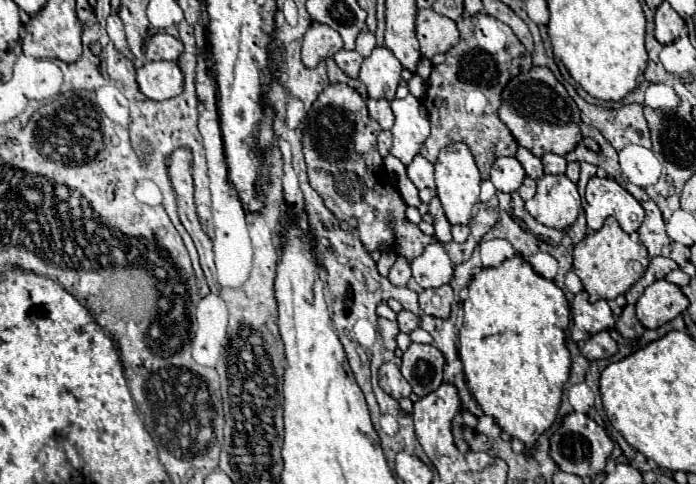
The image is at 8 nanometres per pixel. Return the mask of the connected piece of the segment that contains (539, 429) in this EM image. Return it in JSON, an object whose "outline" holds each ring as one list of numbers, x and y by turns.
{"outline":[[520,255,500,267,482,269,468,291,458,349,466,383,484,415,492,417,506,435,520,439,524,453,532,457,538,437,556,421,562,387,570,377,572,361,564,343,570,305,562,289,538,275]]}

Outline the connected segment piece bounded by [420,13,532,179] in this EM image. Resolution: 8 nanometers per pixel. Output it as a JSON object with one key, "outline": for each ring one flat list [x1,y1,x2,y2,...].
{"outline":[[486,13,462,17,458,21,458,29,460,41,446,53,446,61,442,65,432,67,432,75,428,79,424,107,430,113,432,133,424,141,420,155,430,163,436,163,440,149,460,141,472,151,482,179,490,179,490,167,496,157,514,155,518,149,510,129,498,119,500,93,512,77,532,69,532,57,524,45,512,37,512,29,508,29,508,25,492,21]]}

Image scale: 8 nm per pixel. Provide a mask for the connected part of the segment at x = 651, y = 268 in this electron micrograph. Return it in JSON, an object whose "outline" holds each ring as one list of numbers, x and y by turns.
{"outline":[[652,257,652,259,650,259,650,265,648,265,648,269,646,269,646,273,644,273,644,277,638,279,636,285,626,293,628,303,634,305,634,303,638,301,638,297,642,295,642,291,644,291,650,283,654,283,656,279,664,279,664,277,666,277,670,271,674,271,674,269,678,269,678,265,676,265,672,259,668,259,668,257]]}

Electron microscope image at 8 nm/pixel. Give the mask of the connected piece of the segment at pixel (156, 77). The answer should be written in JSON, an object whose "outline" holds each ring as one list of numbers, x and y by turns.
{"outline":[[174,61,146,63,136,71,138,89,152,101,162,101,180,95,182,73]]}

